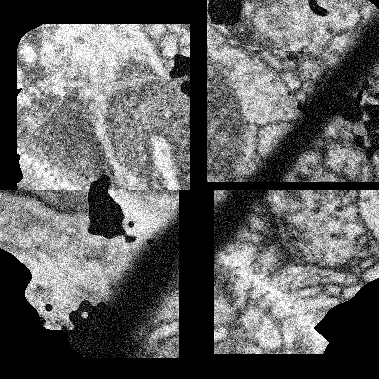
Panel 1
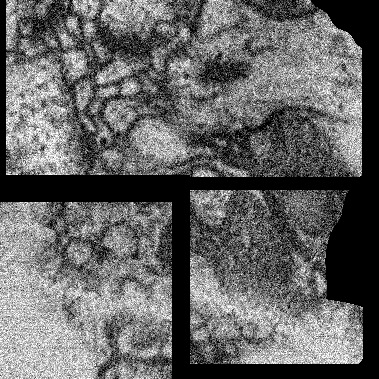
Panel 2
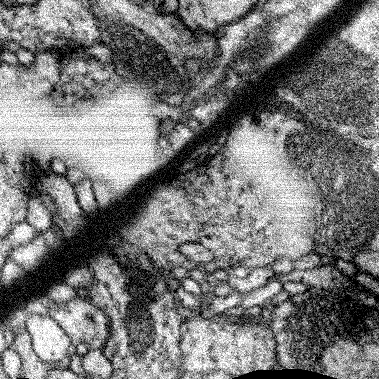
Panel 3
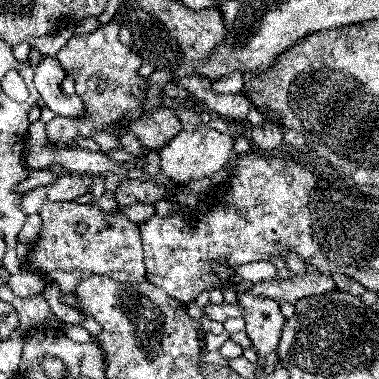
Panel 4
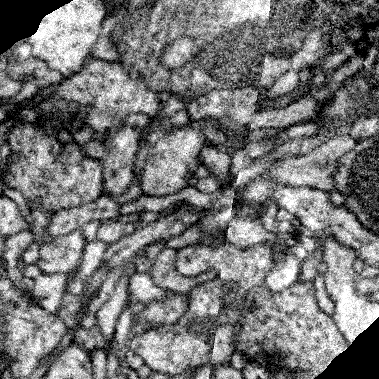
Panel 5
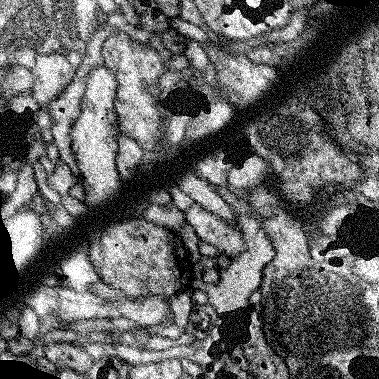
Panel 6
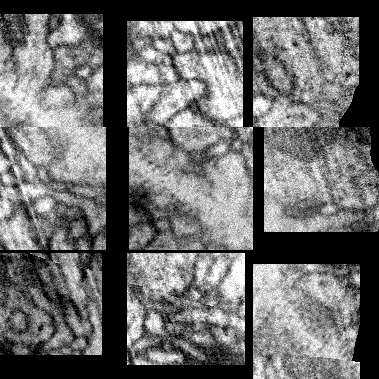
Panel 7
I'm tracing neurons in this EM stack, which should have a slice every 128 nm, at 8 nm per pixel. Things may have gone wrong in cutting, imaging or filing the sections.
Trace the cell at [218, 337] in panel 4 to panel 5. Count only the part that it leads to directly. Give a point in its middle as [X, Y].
[323, 300]

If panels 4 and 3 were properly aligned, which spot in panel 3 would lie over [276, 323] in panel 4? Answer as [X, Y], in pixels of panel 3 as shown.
[272, 294]

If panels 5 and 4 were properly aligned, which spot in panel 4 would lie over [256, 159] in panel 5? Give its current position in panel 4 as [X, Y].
[245, 222]

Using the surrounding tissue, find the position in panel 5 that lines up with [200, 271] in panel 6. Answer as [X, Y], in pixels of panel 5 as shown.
[280, 229]

